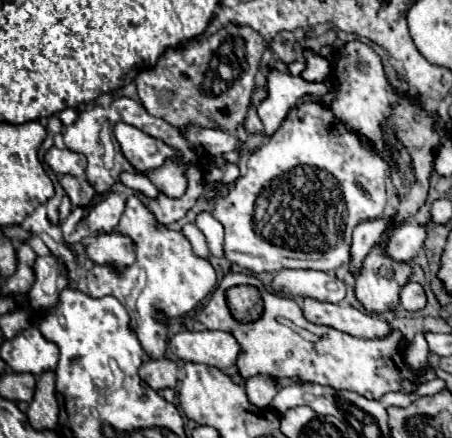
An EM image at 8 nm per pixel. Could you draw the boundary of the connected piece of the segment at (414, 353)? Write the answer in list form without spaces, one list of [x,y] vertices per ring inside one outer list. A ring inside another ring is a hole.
[[[419,331],[415,335],[415,341],[409,345],[409,349],[405,353],[409,367],[425,367],[427,353],[429,353],[429,347],[427,347],[427,341],[425,341],[425,331]]]

